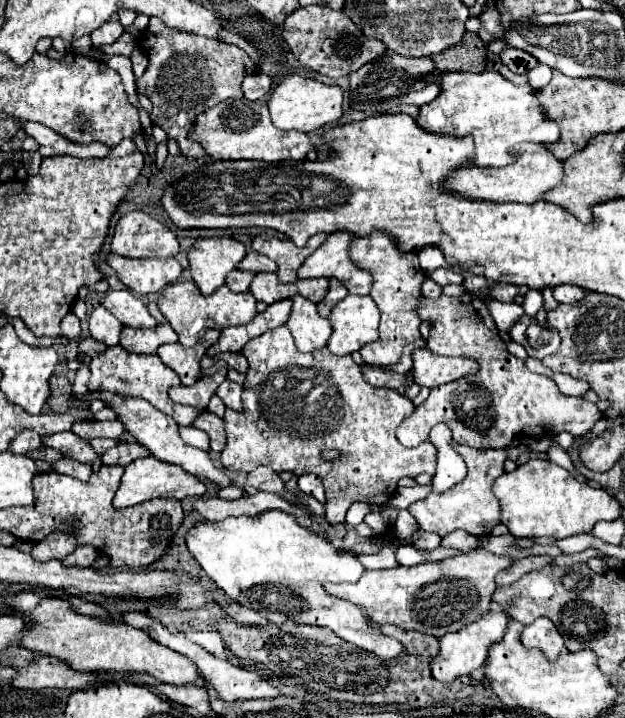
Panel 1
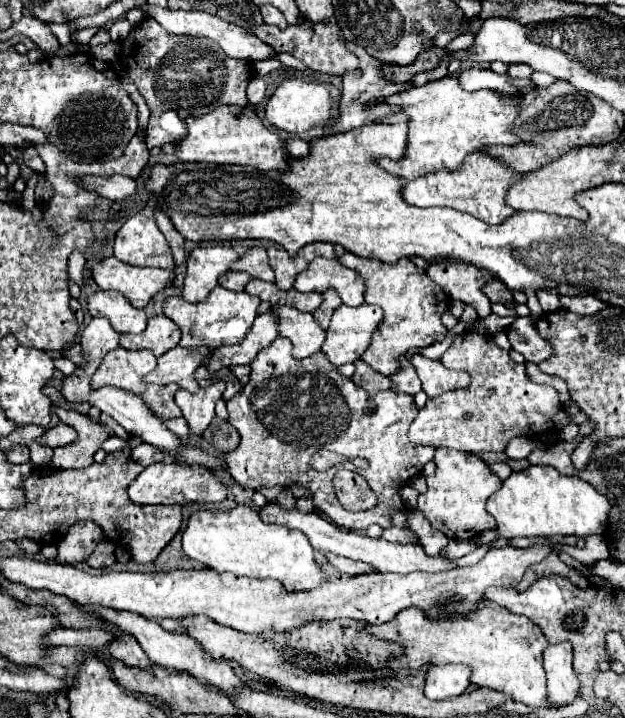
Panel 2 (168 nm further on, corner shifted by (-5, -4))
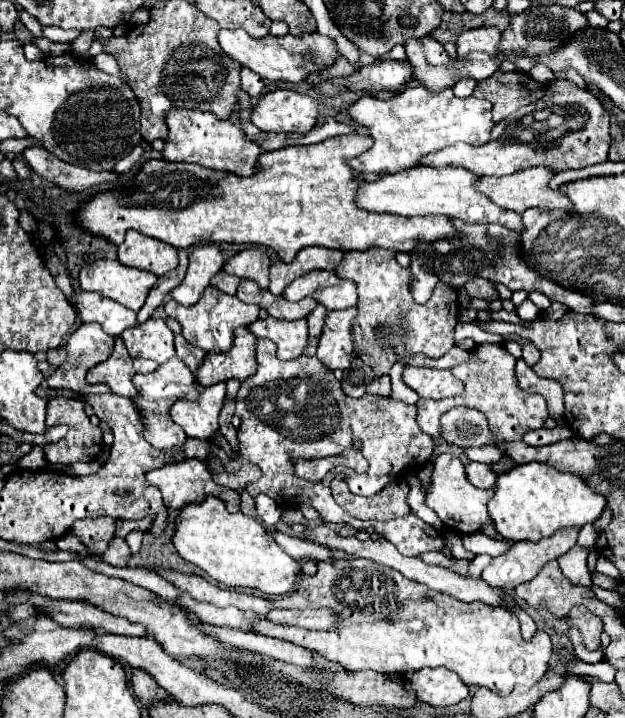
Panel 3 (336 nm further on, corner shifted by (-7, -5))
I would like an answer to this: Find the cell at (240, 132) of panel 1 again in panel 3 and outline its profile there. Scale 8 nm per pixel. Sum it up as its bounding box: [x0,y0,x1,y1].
[162,110,260,176]

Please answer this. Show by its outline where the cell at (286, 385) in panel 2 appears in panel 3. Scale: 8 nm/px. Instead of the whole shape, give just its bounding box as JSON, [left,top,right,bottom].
[236,340,442,556]

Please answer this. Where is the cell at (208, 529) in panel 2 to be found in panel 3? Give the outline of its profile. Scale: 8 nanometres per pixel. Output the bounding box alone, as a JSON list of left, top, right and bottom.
[172,496,300,596]

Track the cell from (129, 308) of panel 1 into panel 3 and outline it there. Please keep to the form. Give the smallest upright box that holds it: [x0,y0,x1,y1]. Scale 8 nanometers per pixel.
[68,292,136,336]

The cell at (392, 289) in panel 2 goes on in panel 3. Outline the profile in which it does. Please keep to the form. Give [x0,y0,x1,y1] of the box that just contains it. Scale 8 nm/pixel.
[336,248,458,378]

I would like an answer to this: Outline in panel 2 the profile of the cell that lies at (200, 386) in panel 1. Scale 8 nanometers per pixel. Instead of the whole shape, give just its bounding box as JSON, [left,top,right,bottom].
[176,381,226,435]

